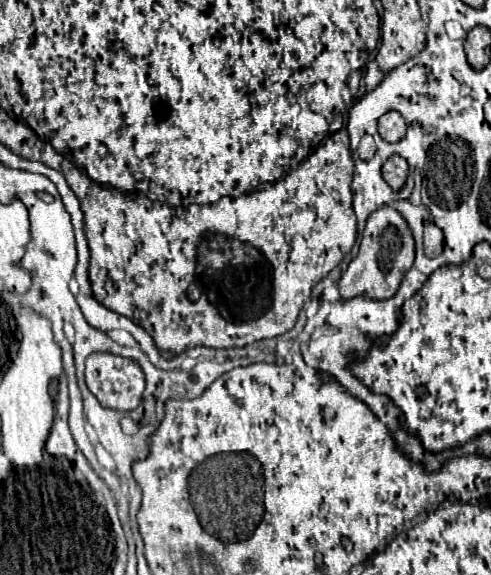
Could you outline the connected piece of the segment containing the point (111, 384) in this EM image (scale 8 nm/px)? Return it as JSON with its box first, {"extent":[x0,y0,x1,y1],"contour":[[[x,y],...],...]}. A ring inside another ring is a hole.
{"extent":[86,353,144,411],"contour":[[[92,353],[86,359],[86,385],[102,407],[114,411],[132,411],[140,405],[144,393],[144,373],[132,359],[114,353]]]}

